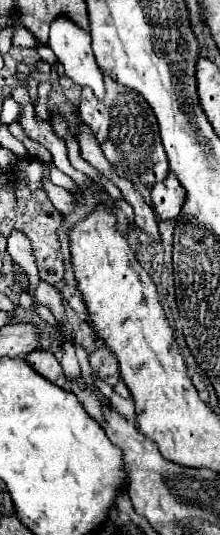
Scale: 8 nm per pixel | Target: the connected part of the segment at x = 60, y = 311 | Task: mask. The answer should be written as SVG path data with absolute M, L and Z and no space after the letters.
M40 281L38 289L36 289L36 293L34 293L34 299L36 299L40 305L48 305L48 309L54 313L54 317L56 317L56 321L58 321L60 327L66 323L66 309L64 309L62 297L60 297L60 293L58 293L52 285Z

